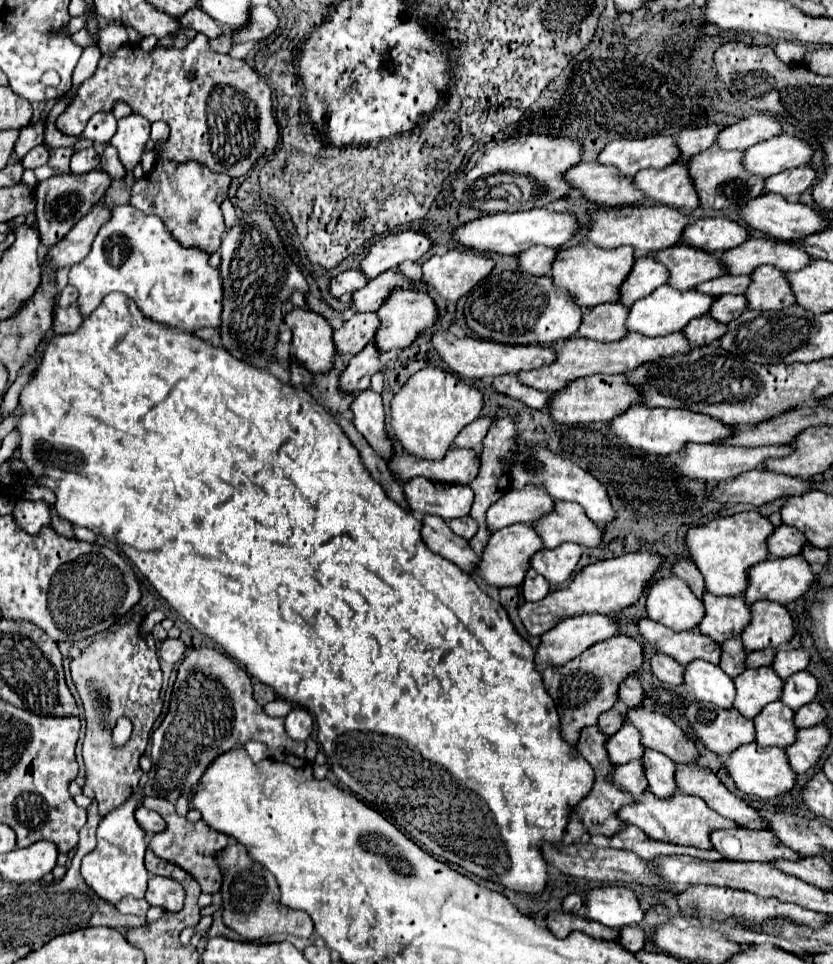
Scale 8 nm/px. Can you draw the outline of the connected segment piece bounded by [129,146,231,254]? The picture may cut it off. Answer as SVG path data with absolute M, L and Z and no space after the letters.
M157 148L157 162L155 168L151 170L151 174L143 176L141 180L135 182L133 192L131 192L131 206L135 206L137 210L141 210L143 214L155 214L163 220L167 232L171 236L175 236L175 240L179 240L179 244L183 244L185 248L197 248L203 250L205 254L213 254L219 250L221 244L221 236L225 232L225 224L223 224L223 214L221 214L221 202L227 198L227 190L229 190L229 176L223 174L213 174L209 168L205 168L203 164L197 162L187 162L187 164L175 164L175 162L167 162L159 158L159 150Z

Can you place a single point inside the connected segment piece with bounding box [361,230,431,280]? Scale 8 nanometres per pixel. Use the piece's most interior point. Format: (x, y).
(390, 251)

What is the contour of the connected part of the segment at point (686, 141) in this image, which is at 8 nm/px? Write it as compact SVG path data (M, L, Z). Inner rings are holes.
M717 124L717 126L701 126L701 128L683 130L677 136L683 156L695 156L711 148L715 144L715 134L719 134L723 128L725 128L723 124Z

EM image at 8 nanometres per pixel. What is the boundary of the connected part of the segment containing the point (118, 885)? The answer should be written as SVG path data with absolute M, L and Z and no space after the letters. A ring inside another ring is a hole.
M131 794L119 808L111 810L97 828L97 848L83 858L81 876L85 882L107 902L117 904L125 896L143 898L147 890L147 870L143 864L145 858L145 830L135 820L135 810L139 806L139 798Z

